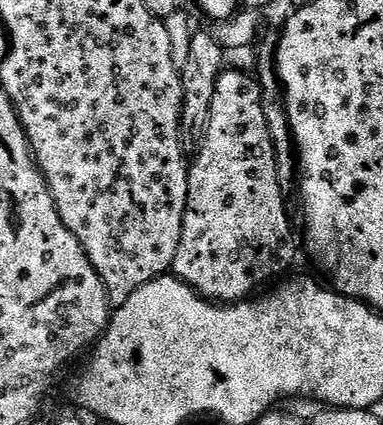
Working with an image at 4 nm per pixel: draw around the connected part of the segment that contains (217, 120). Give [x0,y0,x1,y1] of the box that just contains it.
[172,69,298,304]

